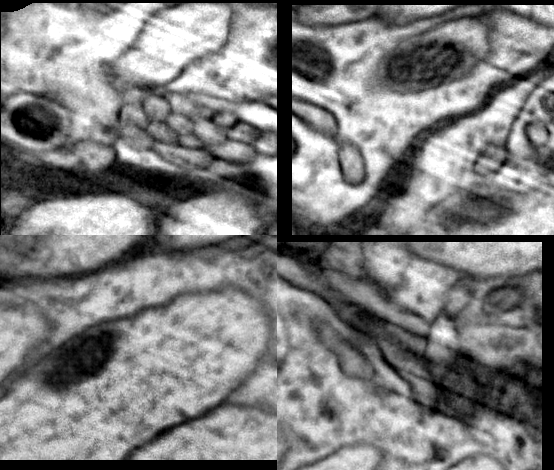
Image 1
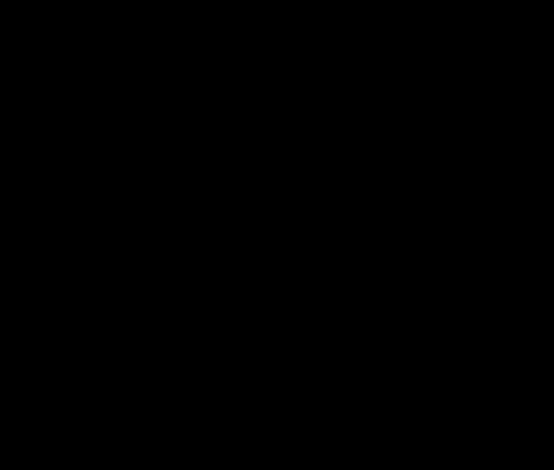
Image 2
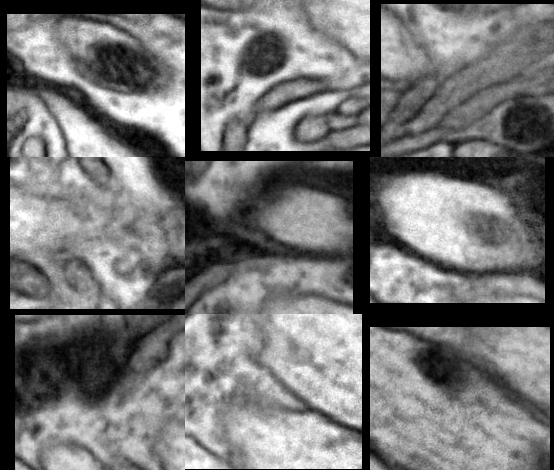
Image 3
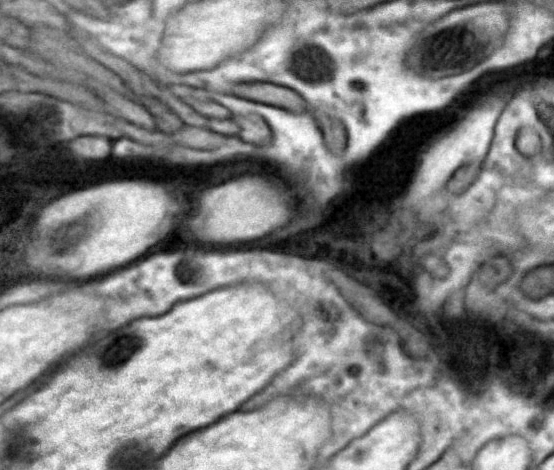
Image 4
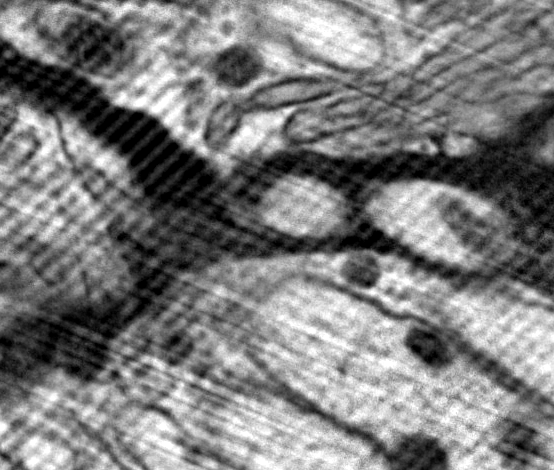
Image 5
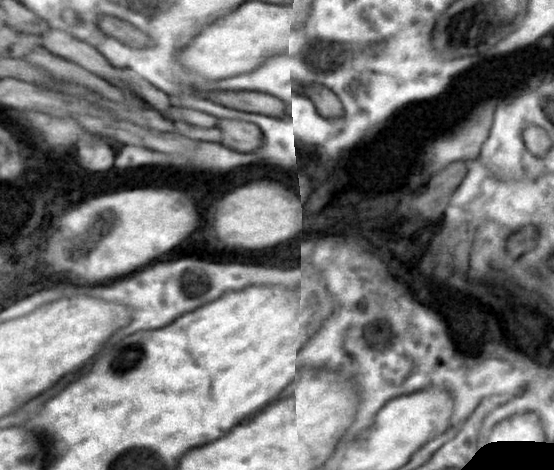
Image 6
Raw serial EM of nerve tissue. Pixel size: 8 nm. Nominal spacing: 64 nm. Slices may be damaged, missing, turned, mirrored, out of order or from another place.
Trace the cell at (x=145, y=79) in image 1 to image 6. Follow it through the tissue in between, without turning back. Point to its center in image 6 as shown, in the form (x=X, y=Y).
(x=259, y=32)

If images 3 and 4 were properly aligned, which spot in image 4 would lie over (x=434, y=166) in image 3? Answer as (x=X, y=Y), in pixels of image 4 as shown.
(x=110, y=177)

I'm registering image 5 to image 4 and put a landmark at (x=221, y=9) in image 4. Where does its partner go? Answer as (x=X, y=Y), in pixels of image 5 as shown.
(x=332, y=9)

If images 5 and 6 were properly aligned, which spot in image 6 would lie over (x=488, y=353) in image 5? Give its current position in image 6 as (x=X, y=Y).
(x=65, y=366)

